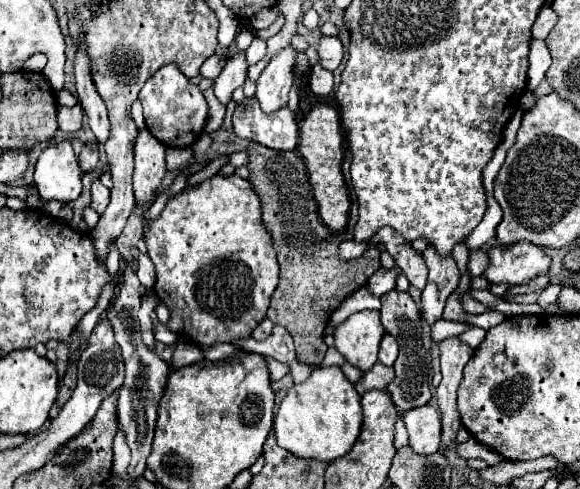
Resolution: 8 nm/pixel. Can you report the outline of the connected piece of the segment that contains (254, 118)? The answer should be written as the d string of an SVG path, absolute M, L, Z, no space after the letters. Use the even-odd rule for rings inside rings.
M243 98L237 104L233 130L239 138L253 138L273 150L295 150L299 142L299 126L289 106L265 114L257 98Z

